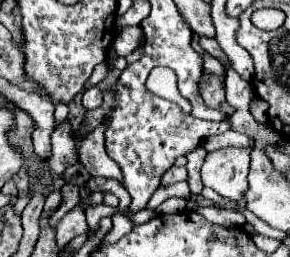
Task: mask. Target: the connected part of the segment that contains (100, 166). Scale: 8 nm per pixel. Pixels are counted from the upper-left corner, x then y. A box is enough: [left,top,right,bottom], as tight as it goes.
[80,111,122,181]

